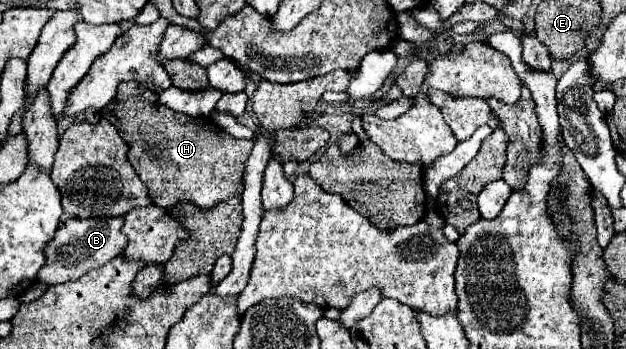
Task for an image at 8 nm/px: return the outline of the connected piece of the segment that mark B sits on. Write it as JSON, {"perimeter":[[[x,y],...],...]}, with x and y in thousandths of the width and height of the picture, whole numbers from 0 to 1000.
{"perimeter":[[[182,619],[182,625],[137,625],[137,630],[109,625],[105,636],[99,636],[93,648],[86,682],[70,705],[73,756],[61,779],[58,808],[70,814],[70,819],[102,814],[102,808],[121,802],[125,791],[144,779],[147,768],[166,762],[169,751],[176,751],[179,739],[195,728],[204,699],[201,670],[195,665],[195,636],[198,636],[198,625],[188,625],[188,619]]]}

